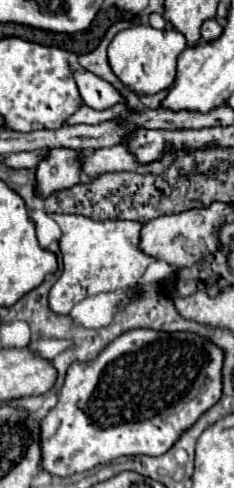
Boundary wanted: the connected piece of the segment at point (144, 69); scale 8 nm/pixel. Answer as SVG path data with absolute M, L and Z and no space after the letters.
M136 25L120 31L110 47L108 47L108 61L112 71L120 77L124 85L128 85L136 93L152 95L164 91L174 85L176 81L176 57L186 49L186 37L168 27L168 29L154 29L150 25Z

